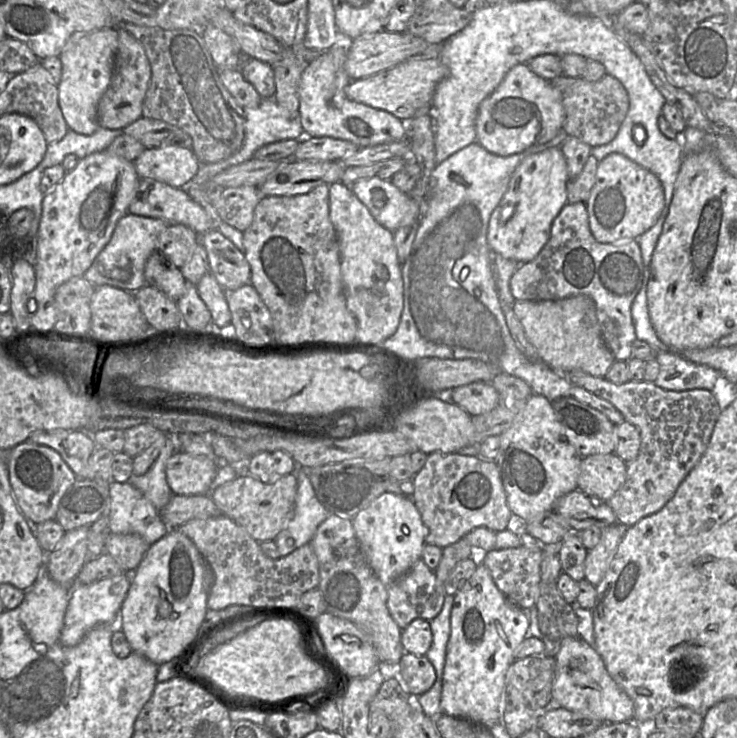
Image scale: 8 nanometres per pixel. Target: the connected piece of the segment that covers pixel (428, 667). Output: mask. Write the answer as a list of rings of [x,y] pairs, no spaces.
[[[404,653],[398,664],[398,677],[410,695],[419,696],[433,686],[436,671],[426,655]]]

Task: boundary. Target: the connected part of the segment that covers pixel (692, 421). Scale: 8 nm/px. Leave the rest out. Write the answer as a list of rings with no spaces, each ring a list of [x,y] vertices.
[[[580,370],[565,374],[572,385],[578,385],[595,395],[609,401],[619,410],[625,421],[635,425],[641,435],[641,446],[637,457],[625,462],[627,465],[626,480],[623,486],[606,503],[615,513],[618,523],[630,527],[643,517],[654,514],[672,499],[676,490],[689,472],[697,465],[704,454],[716,421],[721,413],[718,402],[712,392],[706,389],[685,391],[664,390],[654,382],[627,381],[615,384],[605,377],[595,377]]]

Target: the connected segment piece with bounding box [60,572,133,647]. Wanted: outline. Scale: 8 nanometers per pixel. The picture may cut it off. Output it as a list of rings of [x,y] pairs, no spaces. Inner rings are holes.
[[[123,572],[117,576],[86,585],[78,584],[74,580],[70,586],[67,586],[70,589],[70,597],[60,634],[62,645],[67,647],[75,646],[94,627],[100,624],[111,624],[116,620],[130,589],[132,573]]]

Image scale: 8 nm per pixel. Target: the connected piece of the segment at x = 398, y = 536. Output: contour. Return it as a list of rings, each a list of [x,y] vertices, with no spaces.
[[[385,492],[360,511],[352,523],[371,569],[385,586],[402,577],[422,558],[428,528],[411,497]]]

